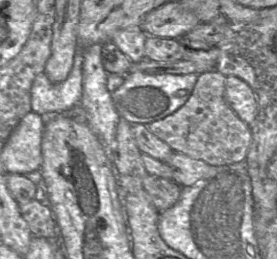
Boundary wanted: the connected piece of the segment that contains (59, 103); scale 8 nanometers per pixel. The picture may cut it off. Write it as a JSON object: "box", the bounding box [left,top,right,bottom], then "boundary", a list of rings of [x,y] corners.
{"box":[31,49,84,115],"boundary":[[[78,49],[68,77],[61,83],[52,83],[40,73],[31,87],[31,111],[41,115],[68,111],[80,104],[82,98],[84,49]]]}

